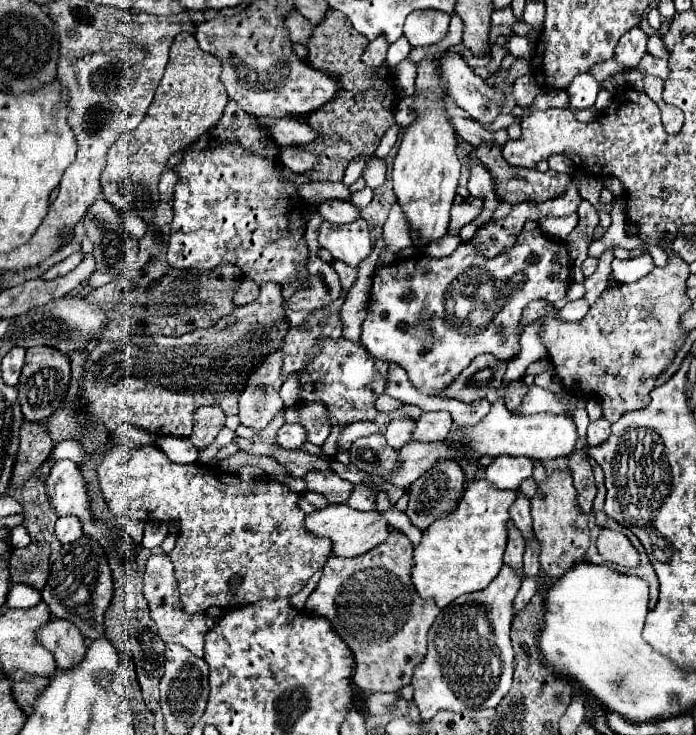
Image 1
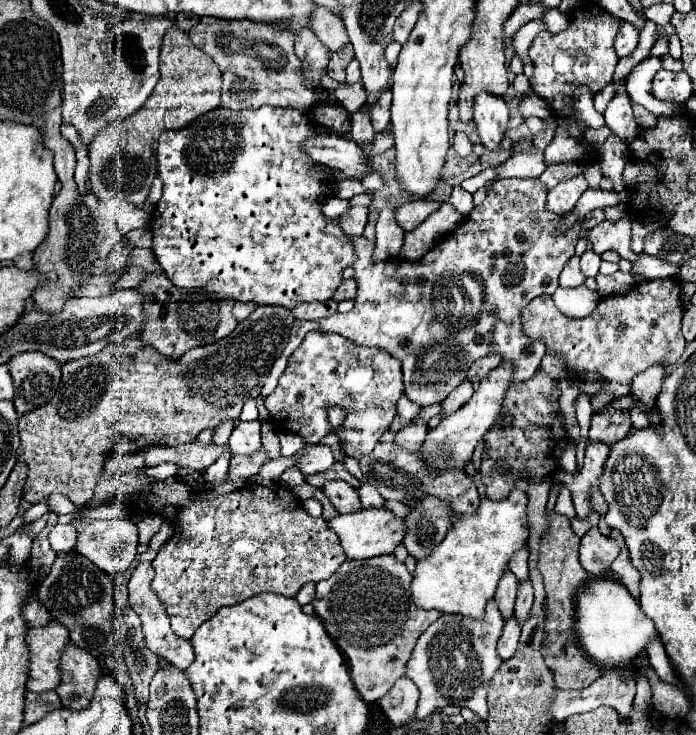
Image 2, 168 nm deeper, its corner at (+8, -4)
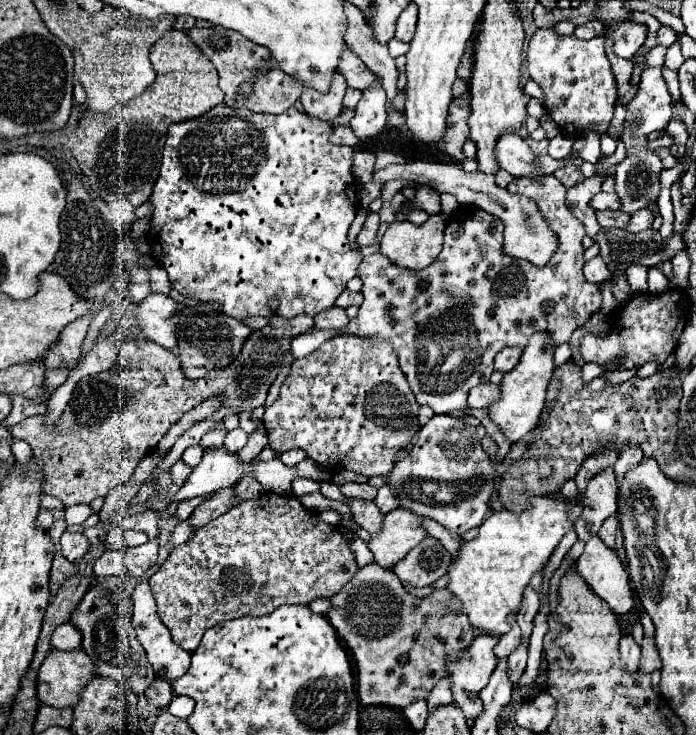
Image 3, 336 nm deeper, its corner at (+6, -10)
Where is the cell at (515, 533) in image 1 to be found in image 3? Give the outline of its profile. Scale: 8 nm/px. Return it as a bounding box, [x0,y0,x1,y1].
[495,615,521,661]

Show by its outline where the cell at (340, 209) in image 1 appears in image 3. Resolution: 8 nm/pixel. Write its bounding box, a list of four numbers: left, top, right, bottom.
[357,213,379,247]

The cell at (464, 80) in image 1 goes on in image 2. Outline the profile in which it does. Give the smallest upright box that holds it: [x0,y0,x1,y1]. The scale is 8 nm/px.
[473,93,509,151]

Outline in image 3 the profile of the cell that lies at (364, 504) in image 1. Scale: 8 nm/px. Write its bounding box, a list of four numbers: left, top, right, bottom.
[375,485,399,513]

